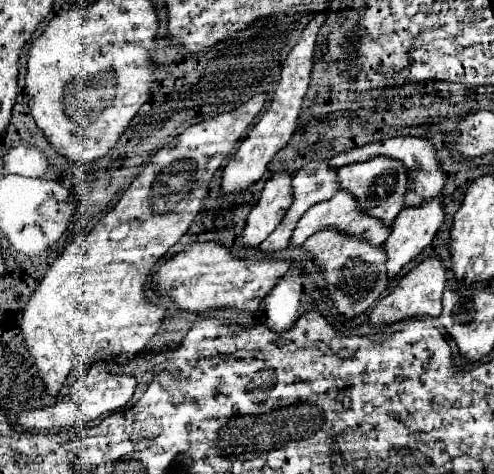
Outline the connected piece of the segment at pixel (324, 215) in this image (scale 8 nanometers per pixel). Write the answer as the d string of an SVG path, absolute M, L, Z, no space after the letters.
M339 189L337 195L331 197L329 201L321 201L317 205L313 205L313 209L309 209L309 213L305 213L305 217L301 217L301 221L297 223L297 229L293 231L291 245L303 245L313 233L317 233L323 227L337 227L345 233L365 237L373 245L381 245L381 241L385 241L391 233L391 227L381 225L381 221L377 221L377 217L365 217L365 213L357 213L357 201L353 201L353 195L345 193L345 189Z

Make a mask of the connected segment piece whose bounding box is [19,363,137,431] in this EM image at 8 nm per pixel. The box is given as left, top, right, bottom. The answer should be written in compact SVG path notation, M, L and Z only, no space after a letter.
M95 363L91 369L79 377L73 385L67 397L57 401L51 407L41 407L33 411L25 411L19 415L19 423L27 429L57 429L57 427L71 427L75 423L87 423L97 417L105 417L109 413L115 413L127 405L127 401L133 397L133 391L137 387L137 381L133 375L115 375L107 369L105 363Z

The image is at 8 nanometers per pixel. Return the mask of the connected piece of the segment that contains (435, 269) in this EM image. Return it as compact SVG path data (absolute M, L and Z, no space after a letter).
M427 257L421 263L417 263L407 275L403 275L397 283L397 287L379 303L373 307L369 313L369 323L371 325L385 325L393 323L399 319L407 317L419 317L419 315L439 315L441 313L441 297L447 287L447 269L439 257Z

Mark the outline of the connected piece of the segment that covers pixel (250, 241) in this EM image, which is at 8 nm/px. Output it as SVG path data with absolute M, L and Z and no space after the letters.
M283 169L275 171L271 179L265 181L261 197L257 205L251 209L247 217L247 225L243 231L243 243L247 247L261 245L271 231L281 223L283 215L293 203L293 171Z

